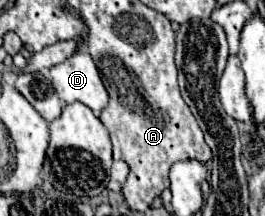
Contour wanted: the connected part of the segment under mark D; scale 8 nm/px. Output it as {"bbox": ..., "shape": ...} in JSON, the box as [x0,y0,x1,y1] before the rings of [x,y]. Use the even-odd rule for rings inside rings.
{"bbox":[50,53,108,115],"shape":[[[74,53],[50,69],[52,85],[62,101],[80,101],[96,115],[108,105],[108,93],[90,53]]]}

